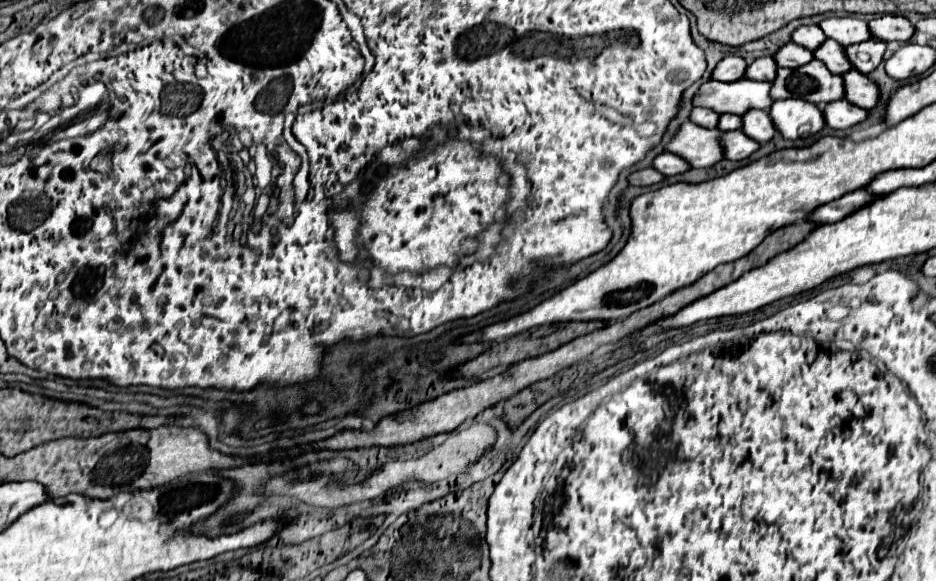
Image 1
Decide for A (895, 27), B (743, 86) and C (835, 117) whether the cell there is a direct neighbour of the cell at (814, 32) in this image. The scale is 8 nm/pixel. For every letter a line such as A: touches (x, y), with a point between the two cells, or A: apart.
A: apart
B: apart
C: apart

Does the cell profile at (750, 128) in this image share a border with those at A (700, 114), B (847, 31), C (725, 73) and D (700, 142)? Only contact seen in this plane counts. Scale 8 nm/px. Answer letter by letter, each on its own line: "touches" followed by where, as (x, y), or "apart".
A: apart
B: apart
C: apart
D: apart

